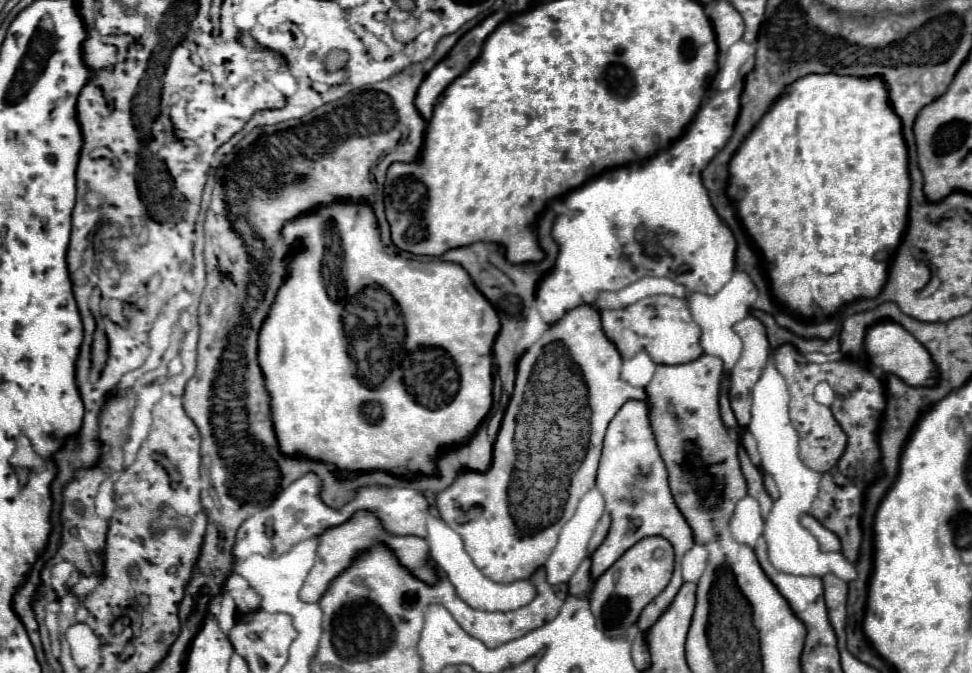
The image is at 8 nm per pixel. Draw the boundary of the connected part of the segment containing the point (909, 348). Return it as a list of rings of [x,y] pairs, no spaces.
[[[883,321],[873,325],[865,337],[865,353],[871,365],[881,367],[885,373],[899,375],[899,379],[911,383],[911,387],[923,387],[923,383],[935,383],[935,363],[929,351],[909,331],[899,327],[899,323]]]

